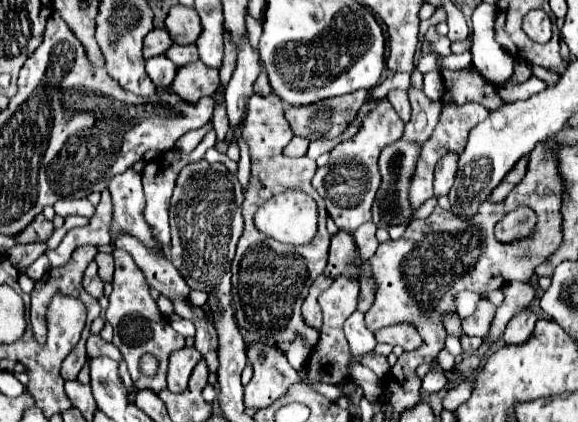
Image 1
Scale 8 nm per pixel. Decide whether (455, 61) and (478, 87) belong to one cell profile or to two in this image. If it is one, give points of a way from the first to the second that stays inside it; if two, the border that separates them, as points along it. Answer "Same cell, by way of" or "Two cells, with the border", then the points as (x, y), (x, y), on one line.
Two cells, with the border (440, 71), (442, 69), (460, 71), (460, 69), (467, 69), (469, 66), (471, 66)

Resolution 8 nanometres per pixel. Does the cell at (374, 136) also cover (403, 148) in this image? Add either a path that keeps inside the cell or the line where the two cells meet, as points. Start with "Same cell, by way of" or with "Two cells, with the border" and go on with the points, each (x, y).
Two cells, with the border (371, 220), (372, 205), (381, 183), (378, 157), (384, 147), (398, 140), (399, 136), (402, 136), (405, 124)

